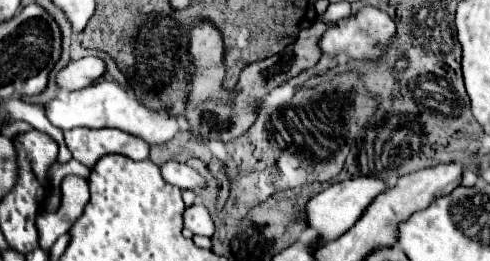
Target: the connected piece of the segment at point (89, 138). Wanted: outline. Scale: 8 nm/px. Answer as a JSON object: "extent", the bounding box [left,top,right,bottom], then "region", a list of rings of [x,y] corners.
{"extent":[65,129,149,169],"region":[[[71,129],[65,131],[65,145],[67,149],[73,153],[73,159],[77,159],[79,163],[83,163],[85,167],[91,169],[101,157],[105,155],[125,155],[133,161],[143,161],[149,155],[149,147],[147,143],[141,143],[141,139],[135,139],[133,135],[125,135],[123,131],[115,131],[115,129]]]}

